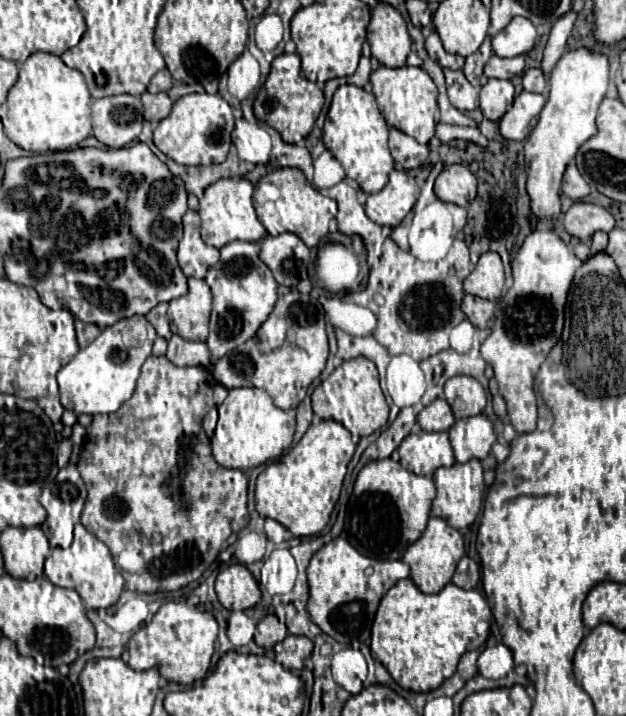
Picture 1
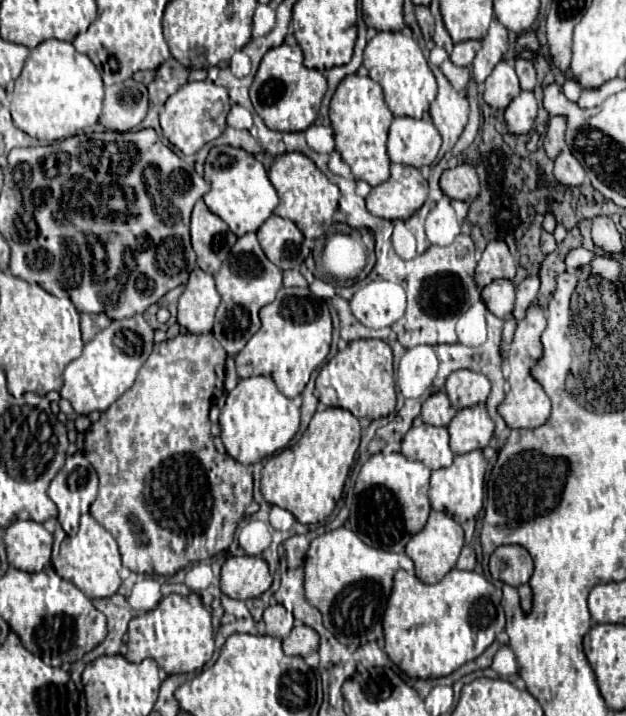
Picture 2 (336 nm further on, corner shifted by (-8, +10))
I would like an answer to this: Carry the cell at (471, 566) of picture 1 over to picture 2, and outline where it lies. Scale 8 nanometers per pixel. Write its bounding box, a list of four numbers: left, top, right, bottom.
[457,546,477,570]

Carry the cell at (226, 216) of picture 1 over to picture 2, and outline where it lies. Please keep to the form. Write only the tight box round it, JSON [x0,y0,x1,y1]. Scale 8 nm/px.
[203,146,279,236]

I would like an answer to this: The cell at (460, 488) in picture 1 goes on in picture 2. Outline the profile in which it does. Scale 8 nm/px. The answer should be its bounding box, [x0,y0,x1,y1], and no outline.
[429,450,487,522]

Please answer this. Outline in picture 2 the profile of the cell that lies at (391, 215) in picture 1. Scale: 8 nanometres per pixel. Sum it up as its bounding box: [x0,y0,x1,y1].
[365,164,427,220]

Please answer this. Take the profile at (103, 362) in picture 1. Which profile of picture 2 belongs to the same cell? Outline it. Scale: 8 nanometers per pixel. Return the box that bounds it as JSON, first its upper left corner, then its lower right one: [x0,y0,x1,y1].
[61,314,153,414]

